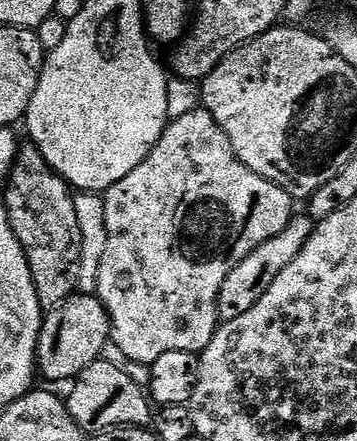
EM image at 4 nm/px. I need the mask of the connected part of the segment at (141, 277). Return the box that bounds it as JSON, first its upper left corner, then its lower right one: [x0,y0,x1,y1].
[94,109,293,367]

